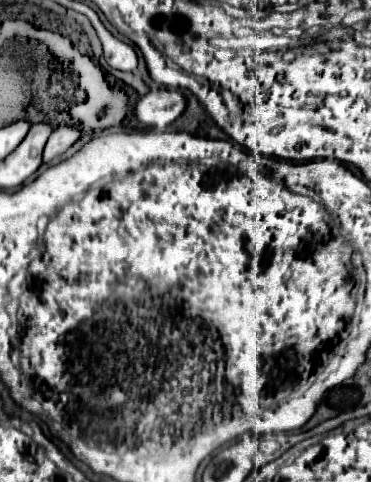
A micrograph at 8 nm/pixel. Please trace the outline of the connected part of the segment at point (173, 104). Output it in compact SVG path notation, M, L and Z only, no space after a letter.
M158 88L140 98L136 106L136 116L142 124L162 130L172 124L186 108L186 98L180 90Z

